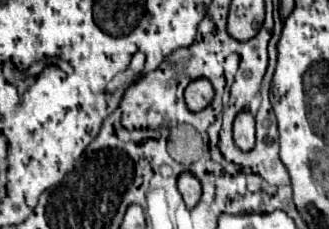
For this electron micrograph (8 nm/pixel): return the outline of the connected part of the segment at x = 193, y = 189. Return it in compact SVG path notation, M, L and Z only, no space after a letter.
M183 173L177 181L177 187L179 187L179 193L181 193L187 209L193 209L201 199L201 183L191 173Z

